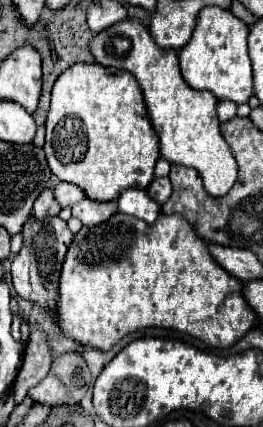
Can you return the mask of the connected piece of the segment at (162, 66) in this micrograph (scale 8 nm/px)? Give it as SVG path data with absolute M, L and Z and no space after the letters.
M125 20L103 30L103 34L97 34L91 42L91 52L97 64L123 68L139 82L151 126L159 136L161 158L169 164L195 168L203 176L205 190L211 196L225 196L235 184L237 162L219 132L217 98L211 92L195 92L187 86L179 72L177 50L159 48L141 22Z

